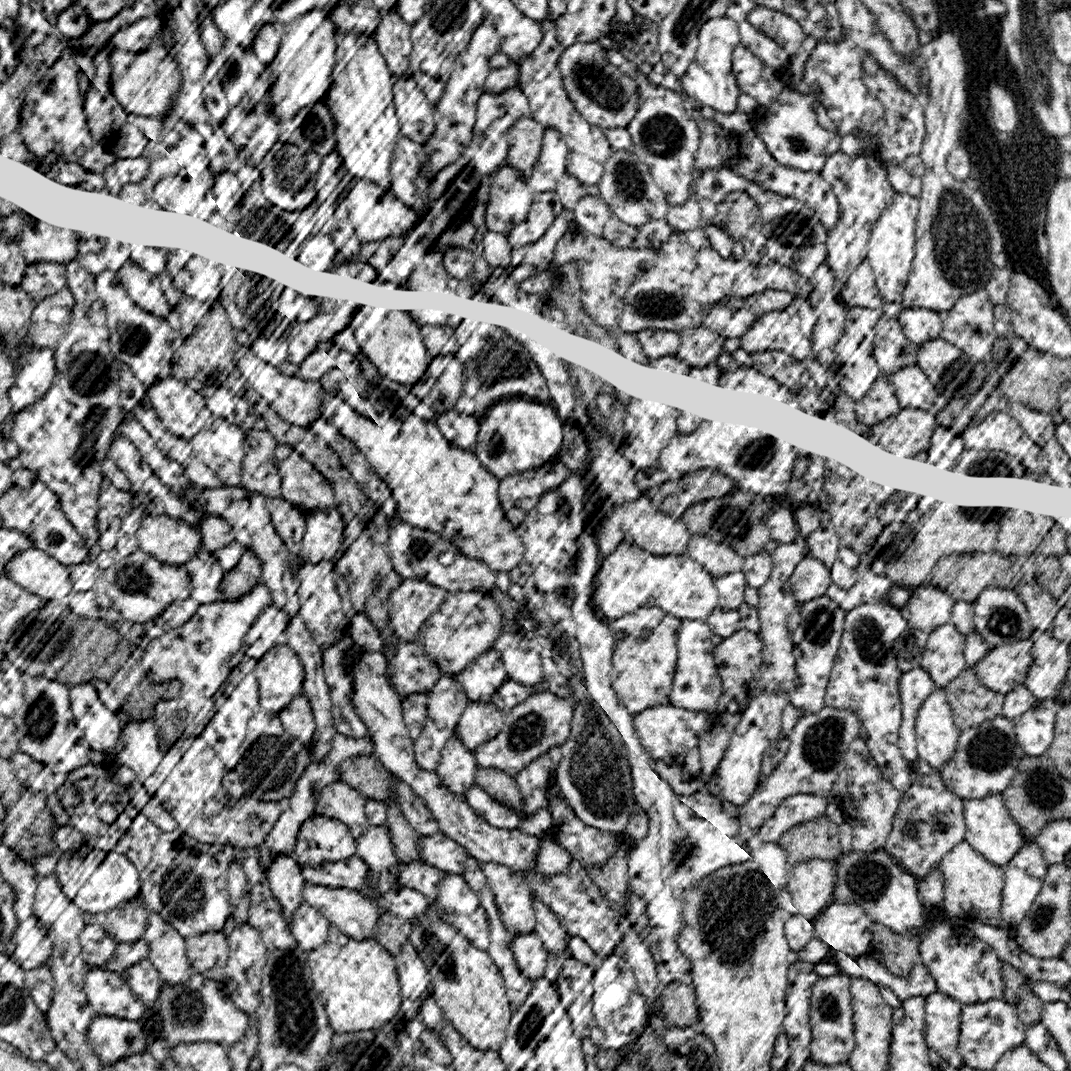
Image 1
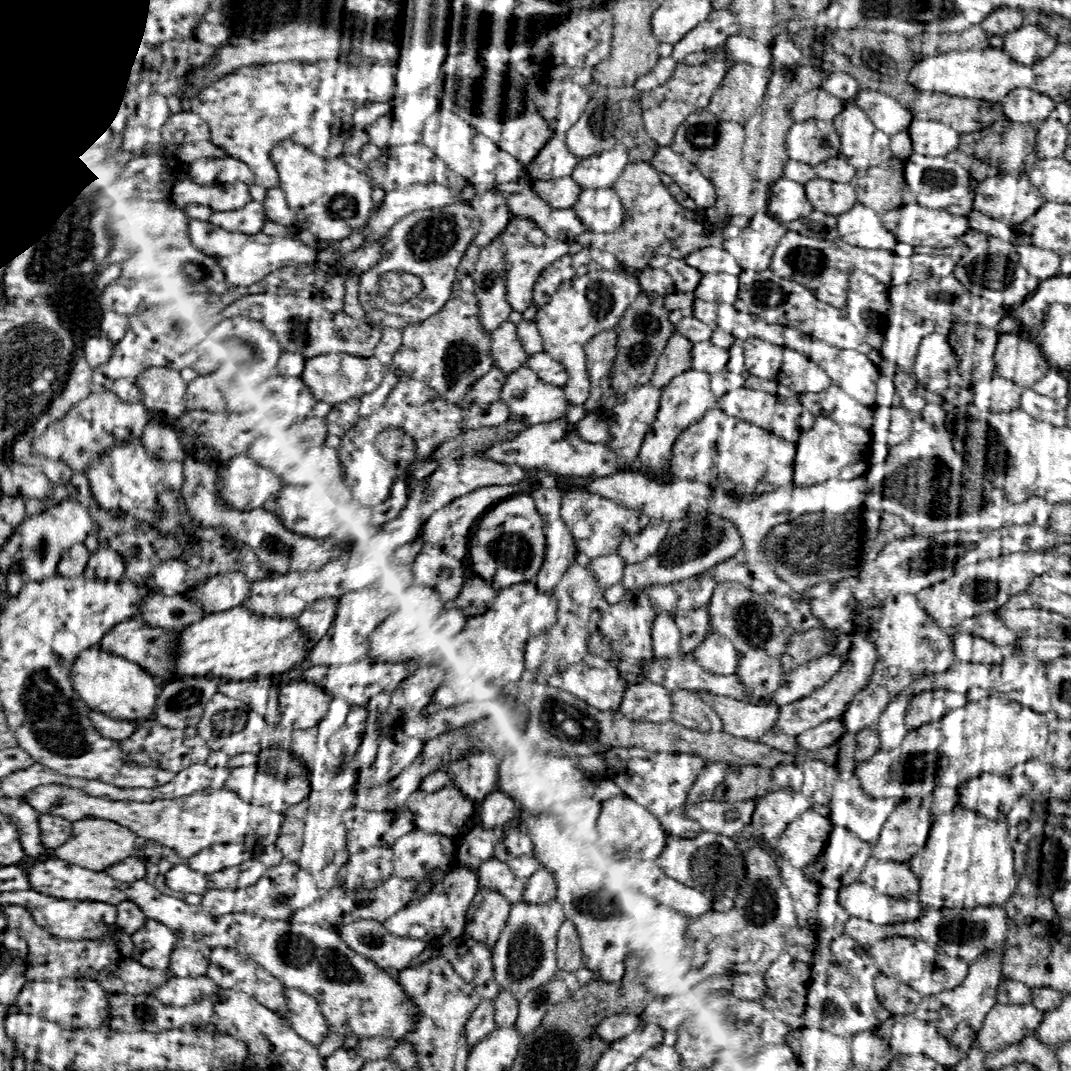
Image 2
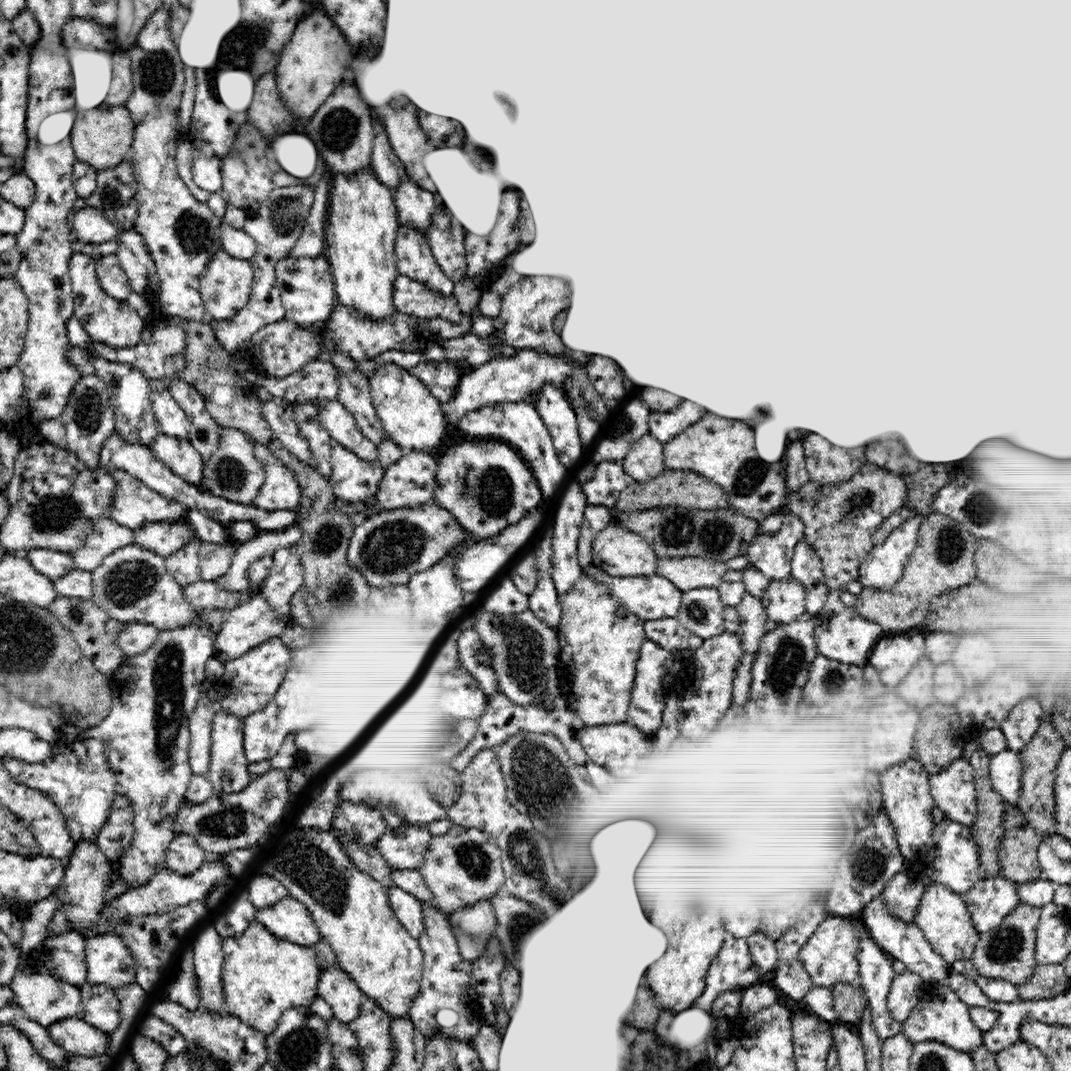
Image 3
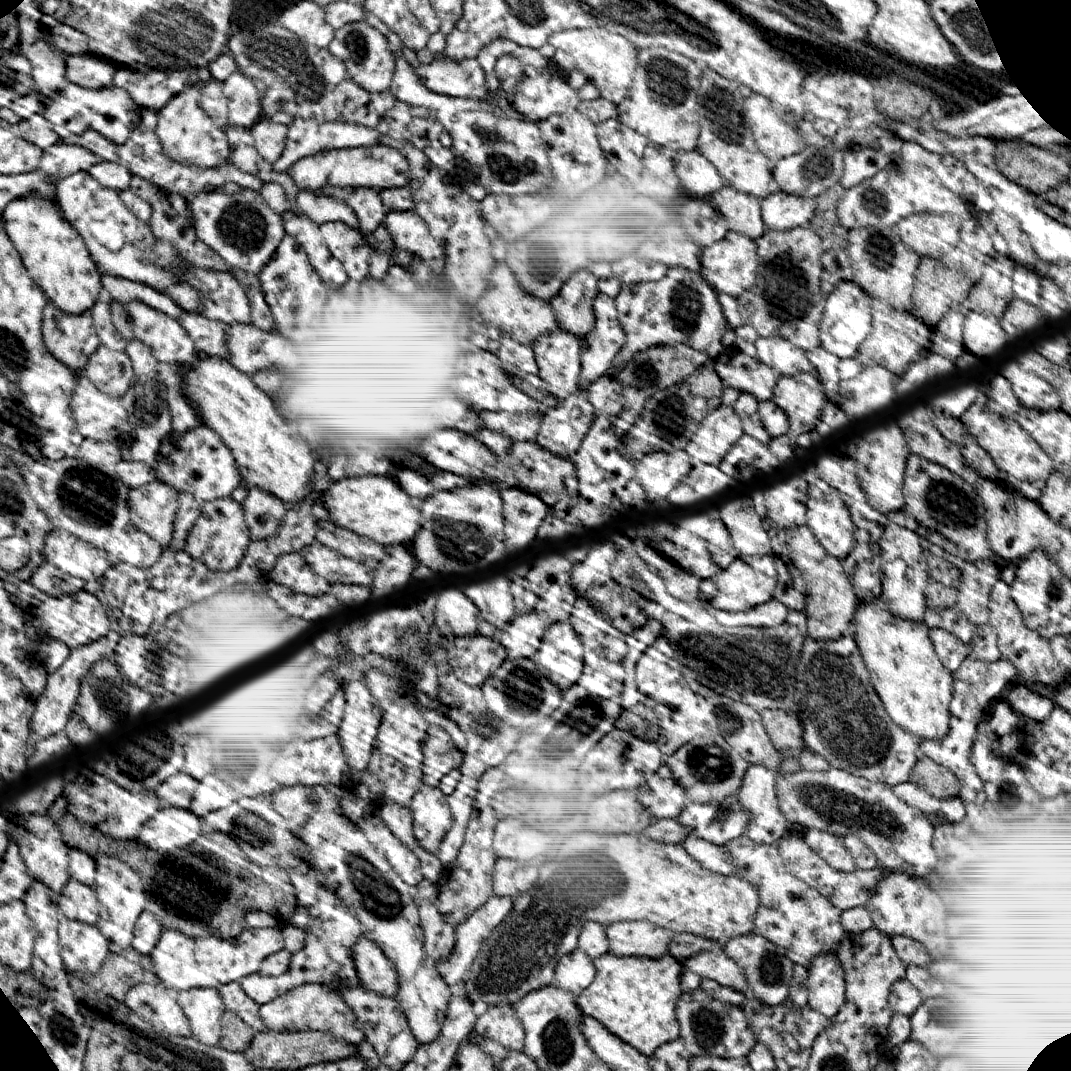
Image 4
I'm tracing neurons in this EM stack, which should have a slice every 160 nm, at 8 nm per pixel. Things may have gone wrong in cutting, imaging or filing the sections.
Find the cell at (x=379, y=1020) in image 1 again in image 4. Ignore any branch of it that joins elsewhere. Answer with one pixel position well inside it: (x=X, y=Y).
(x=634, y=998)

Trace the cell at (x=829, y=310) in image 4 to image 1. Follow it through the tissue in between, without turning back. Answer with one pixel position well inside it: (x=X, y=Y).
(x=946, y=447)

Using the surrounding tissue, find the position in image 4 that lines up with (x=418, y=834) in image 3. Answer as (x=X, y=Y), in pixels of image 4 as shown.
(x=657, y=779)

